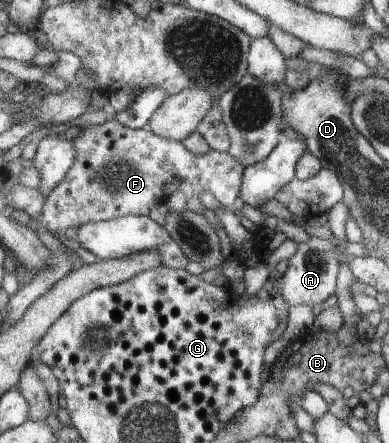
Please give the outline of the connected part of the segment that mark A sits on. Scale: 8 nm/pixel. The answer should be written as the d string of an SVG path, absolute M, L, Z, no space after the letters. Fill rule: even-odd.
M310 236L308 240L298 244L298 250L288 260L288 270L278 283L278 288L282 290L284 303L288 307L298 305L313 307L334 295L341 268L341 263L336 260L336 251L340 252L336 242L315 236Z

